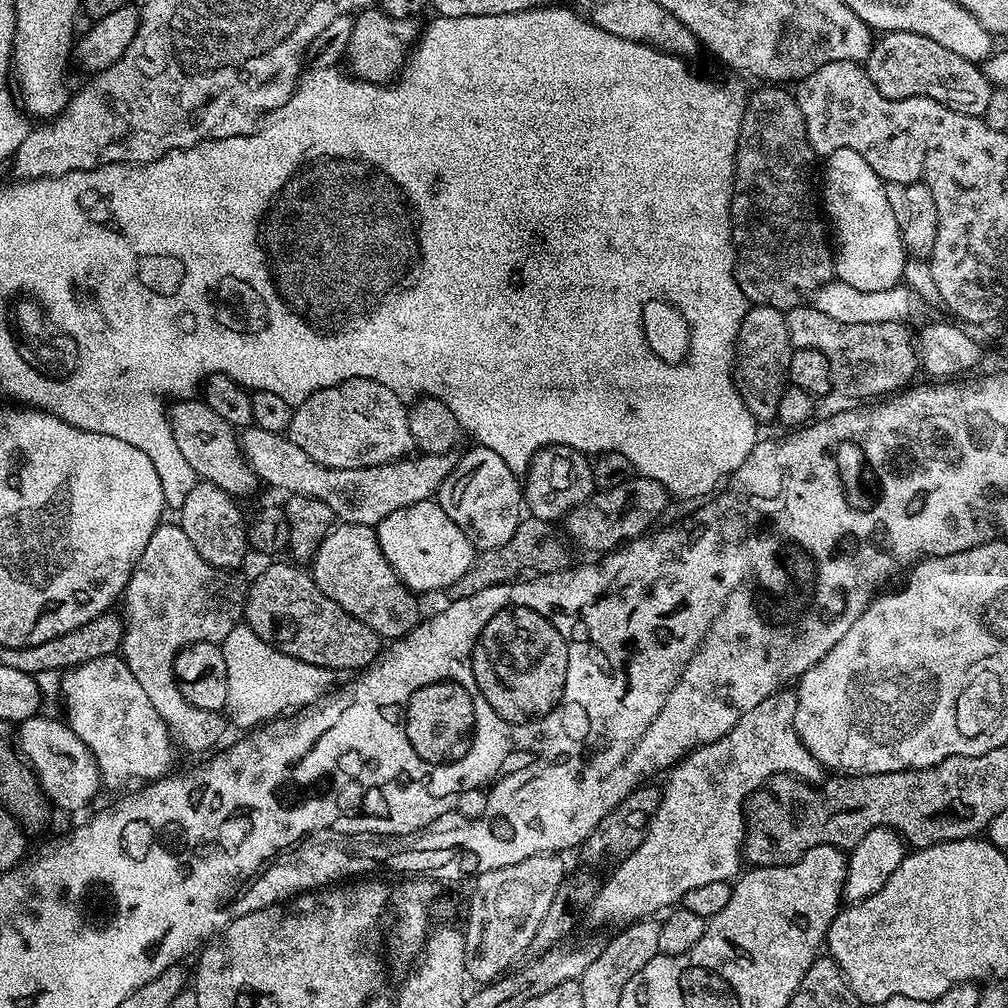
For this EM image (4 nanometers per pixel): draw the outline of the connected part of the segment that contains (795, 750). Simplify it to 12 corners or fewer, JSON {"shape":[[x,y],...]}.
{"shape":[[775,692],[667,773],[587,919],[627,926],[741,875],[744,805],[816,782]]}

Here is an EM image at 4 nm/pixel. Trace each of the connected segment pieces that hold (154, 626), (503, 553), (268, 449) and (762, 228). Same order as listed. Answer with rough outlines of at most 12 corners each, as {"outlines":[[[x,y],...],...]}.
{"outlines":[[[179,523],[154,530],[124,588],[122,659],[177,749],[225,717],[182,698],[174,662],[241,623],[239,575]],[[521,519],[510,542],[479,553],[444,590],[449,603],[522,568],[562,564],[550,526]],[[239,433],[259,481],[375,526],[433,499],[457,462],[416,454],[370,468],[314,462],[287,435]],[[787,87],[747,97],[740,284],[787,310],[856,402],[918,372],[909,325],[805,303],[834,278],[814,153]]]}

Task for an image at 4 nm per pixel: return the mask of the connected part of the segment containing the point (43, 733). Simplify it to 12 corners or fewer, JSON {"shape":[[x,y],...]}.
{"shape":[[63,719],[19,721],[18,752],[53,805],[76,812],[102,788]]}

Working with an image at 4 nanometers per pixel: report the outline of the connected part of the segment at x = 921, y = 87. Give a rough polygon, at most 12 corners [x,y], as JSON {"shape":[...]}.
{"shape":[[883,33],[866,71],[886,98],[983,117],[977,63],[922,34]]}

